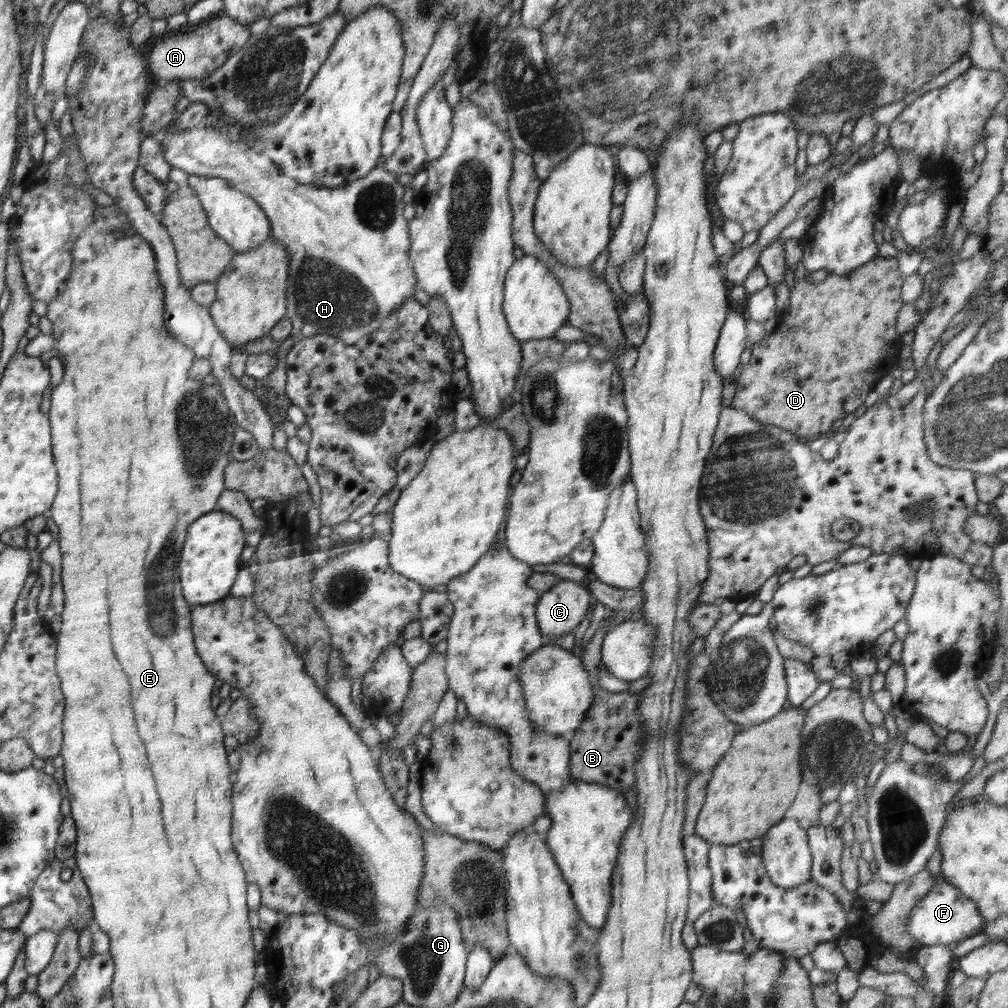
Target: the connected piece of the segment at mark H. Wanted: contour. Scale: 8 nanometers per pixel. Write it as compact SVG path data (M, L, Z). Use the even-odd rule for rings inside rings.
M170 124L160 130L158 137L170 166L185 170L190 175L226 179L253 198L266 213L271 224L271 236L286 247L290 256L285 317L292 323L291 336L295 340L326 334L346 344L354 344L356 340L380 328L388 315L398 311L402 301L414 298L416 276L407 260L410 251L409 221L403 215L408 195L396 174L379 165L344 187L316 187L280 173L278 165L272 163L270 157L224 137L210 126L201 125L172 133L168 131L169 128Z

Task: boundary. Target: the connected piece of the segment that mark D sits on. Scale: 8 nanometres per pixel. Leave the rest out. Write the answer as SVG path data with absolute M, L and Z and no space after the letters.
M877 255L865 265L852 270L846 276L830 273L826 279L820 282L809 280L809 275L802 279L796 279L791 291L790 309L780 316L780 321L772 332L768 332L768 335L752 344L750 361L743 366L743 371L737 379L736 392L731 407L744 411L749 417L752 416L752 420L758 420L763 424L774 424L774 426L784 430L790 430L792 434L796 434L798 437L816 436L816 434L824 433L832 434L833 422L843 419L847 414L861 411L866 396L874 388L875 384L882 376L888 375L892 368L900 362L899 353L903 344L900 340L901 336L896 332L896 317L898 317L898 311L904 304L901 299L902 283L903 278L898 270L897 258L880 255Z

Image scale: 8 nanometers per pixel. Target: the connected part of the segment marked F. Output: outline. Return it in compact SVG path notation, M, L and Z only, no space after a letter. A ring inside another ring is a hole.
M943 879L936 880L930 892L914 904L910 918L906 920L906 931L924 947L960 942L981 931L983 927L984 917L980 915L976 901L967 898L956 886L951 886Z

